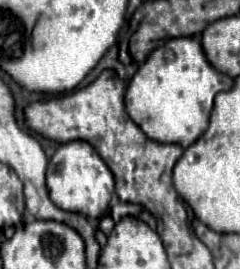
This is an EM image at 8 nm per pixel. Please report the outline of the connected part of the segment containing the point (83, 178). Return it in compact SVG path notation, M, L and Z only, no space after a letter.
M70 141L56 149L48 163L46 185L50 199L64 211L80 213L88 219L100 219L106 215L110 199L114 195L114 175L96 153L96 149L86 141Z

